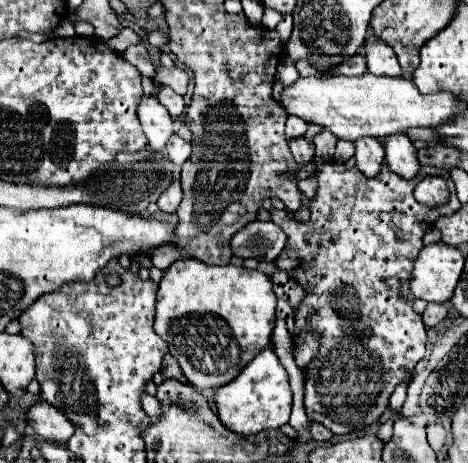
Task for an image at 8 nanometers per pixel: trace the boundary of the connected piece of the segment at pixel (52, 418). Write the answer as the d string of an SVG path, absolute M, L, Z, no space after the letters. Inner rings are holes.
M38 401L28 409L28 423L38 437L58 445L66 445L76 431L76 427L68 423L68 417L46 401Z

